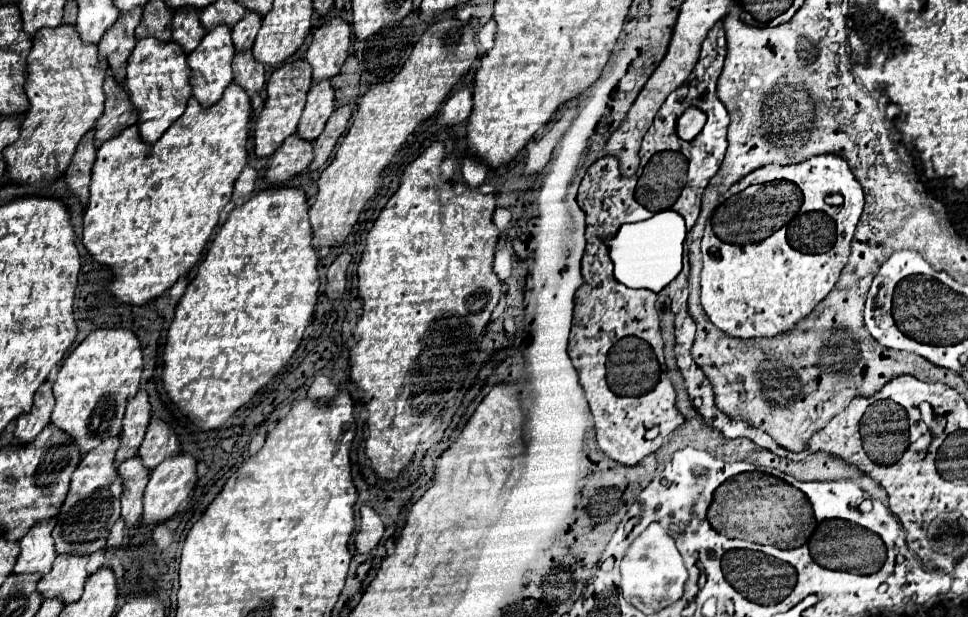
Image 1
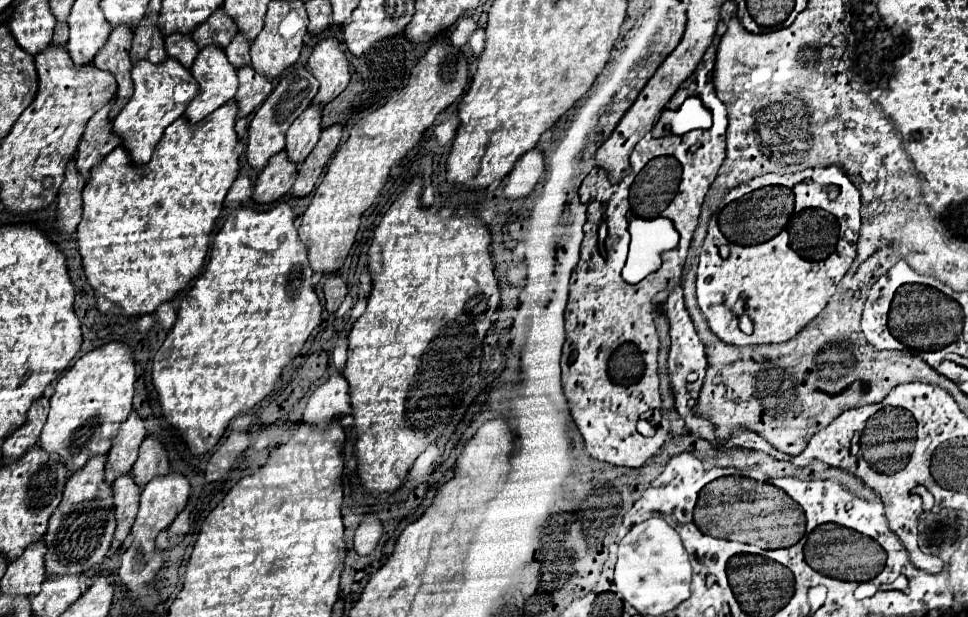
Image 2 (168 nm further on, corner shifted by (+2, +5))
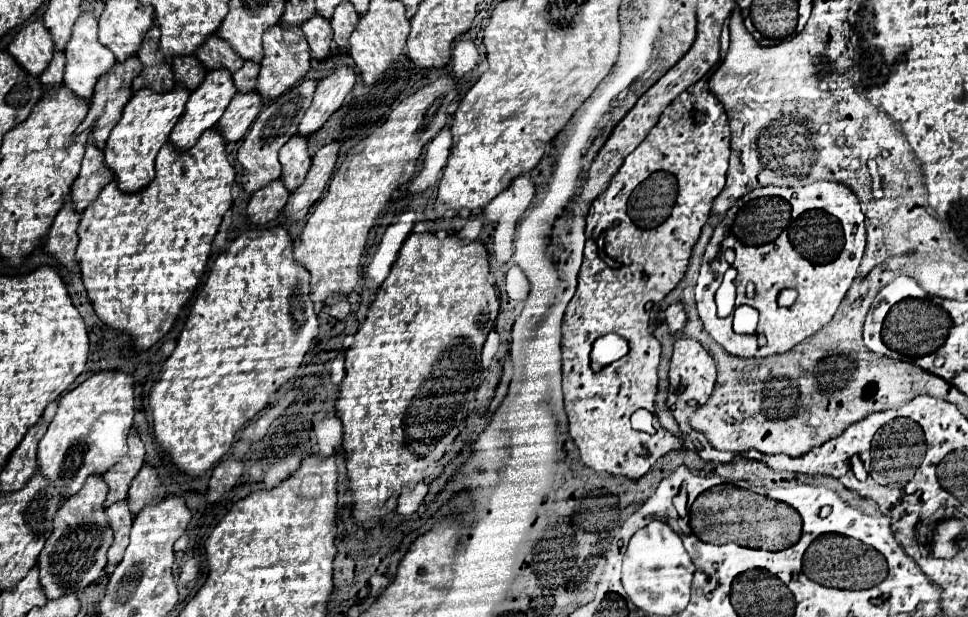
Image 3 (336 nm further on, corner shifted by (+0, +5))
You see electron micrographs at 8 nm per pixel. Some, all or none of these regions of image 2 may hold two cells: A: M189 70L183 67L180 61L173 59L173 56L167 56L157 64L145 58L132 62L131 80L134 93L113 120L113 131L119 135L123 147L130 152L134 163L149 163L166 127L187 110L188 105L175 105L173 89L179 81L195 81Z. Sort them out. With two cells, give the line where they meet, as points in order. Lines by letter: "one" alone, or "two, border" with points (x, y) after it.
A: one

